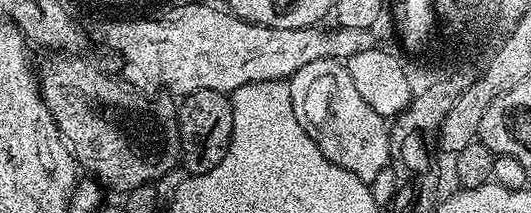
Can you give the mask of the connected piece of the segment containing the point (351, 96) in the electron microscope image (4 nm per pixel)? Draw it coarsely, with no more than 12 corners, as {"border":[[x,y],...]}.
{"border":[[345,62],[289,80],[320,153],[369,183],[390,166],[387,120]]}

